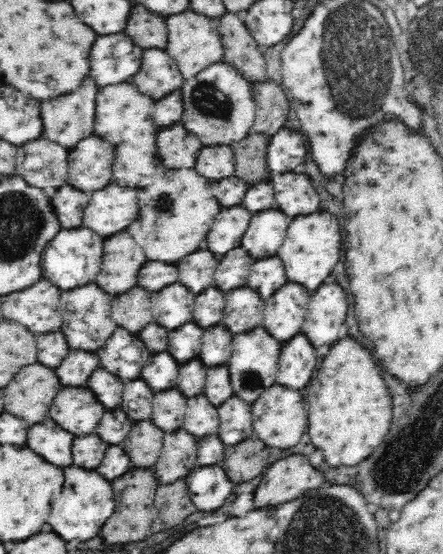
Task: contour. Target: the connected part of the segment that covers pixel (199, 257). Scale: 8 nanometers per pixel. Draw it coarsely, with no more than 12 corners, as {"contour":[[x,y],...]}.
{"contour":[[208,250],[178,262],[178,282],[200,294],[212,286],[218,260]]}

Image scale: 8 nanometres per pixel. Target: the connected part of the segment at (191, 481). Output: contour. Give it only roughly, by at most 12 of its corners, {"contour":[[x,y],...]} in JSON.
{"contour":[[220,466],[186,476],[197,511],[222,508],[234,488]]}

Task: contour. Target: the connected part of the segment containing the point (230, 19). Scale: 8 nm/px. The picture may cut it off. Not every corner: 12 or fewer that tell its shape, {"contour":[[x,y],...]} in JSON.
{"contour":[[238,14],[220,20],[223,60],[252,83],[264,57]]}

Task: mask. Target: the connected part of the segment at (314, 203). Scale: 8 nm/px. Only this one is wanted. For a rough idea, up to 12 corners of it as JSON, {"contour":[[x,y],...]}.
{"contour":[[304,173],[272,176],[278,210],[312,214],[320,196]]}

